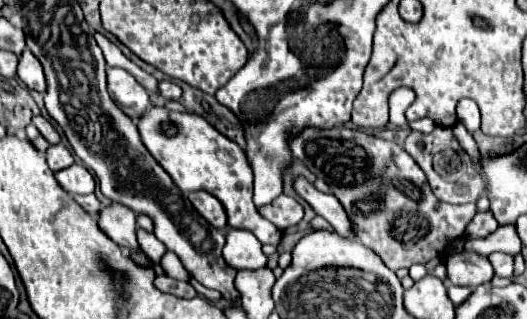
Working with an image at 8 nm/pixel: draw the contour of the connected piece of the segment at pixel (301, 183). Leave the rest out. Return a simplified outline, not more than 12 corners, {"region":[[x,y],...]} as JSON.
{"region":[[304,177],[294,191],[322,215],[338,235],[350,237],[352,223],[332,193],[320,193]]}

